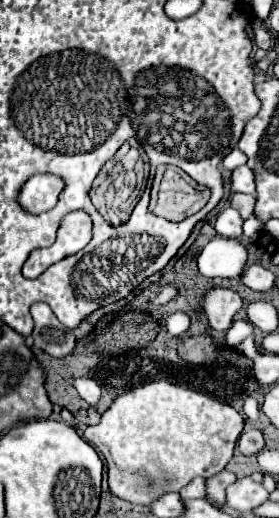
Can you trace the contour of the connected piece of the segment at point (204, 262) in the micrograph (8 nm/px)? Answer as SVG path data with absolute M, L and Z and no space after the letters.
M217 236L203 248L199 256L199 272L207 278L239 278L245 270L245 262L247 250L239 240Z

